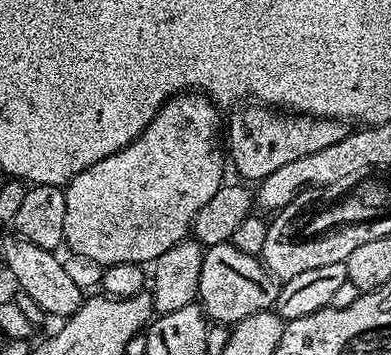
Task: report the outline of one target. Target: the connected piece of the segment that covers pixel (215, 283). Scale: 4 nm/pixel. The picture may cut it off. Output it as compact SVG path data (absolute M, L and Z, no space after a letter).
M231 242L204 248L202 274L198 278L198 303L209 321L234 326L250 314L267 312L275 305L280 284L253 253L235 248Z

